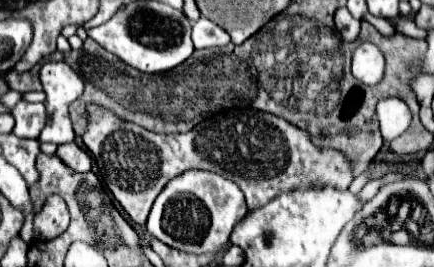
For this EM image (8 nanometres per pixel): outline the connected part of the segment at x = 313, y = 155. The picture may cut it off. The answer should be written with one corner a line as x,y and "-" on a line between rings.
253,108
221,112
215,118
205,120
203,124
199,124
187,134
155,134
131,122
123,122
111,112
93,112
89,114
89,128
83,134
83,144
91,152
99,168
101,180
107,184
115,200
125,208
125,212
137,224
145,224
149,210
153,206
153,200
159,196
165,184
187,170
211,170
227,180
233,180
245,194
249,210
257,210
269,204
269,200
289,190
307,190
307,188
319,188
319,186
333,186
337,190
347,190
353,180
351,162
341,152
331,150
331,148
319,150
313,146
305,130
289,124
283,118
277,118
273,114
253,110

